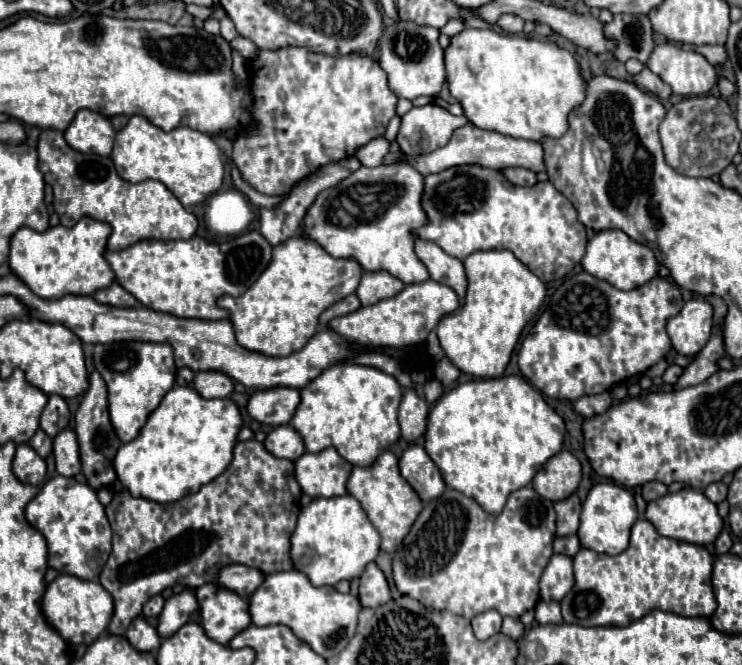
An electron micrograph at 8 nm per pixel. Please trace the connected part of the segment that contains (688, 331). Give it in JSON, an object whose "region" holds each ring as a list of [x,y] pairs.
{"region":[[[704,298],[688,300],[666,324],[674,350],[684,356],[698,354],[712,334],[712,316],[714,310]]]}

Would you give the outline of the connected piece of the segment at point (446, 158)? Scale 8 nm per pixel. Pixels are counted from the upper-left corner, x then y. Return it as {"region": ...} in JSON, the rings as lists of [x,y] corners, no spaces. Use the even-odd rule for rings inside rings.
{"region":[[[464,124],[460,126],[452,140],[440,148],[434,150],[432,154],[422,154],[422,156],[408,156],[406,158],[408,164],[412,164],[416,170],[420,170],[420,174],[428,176],[452,166],[460,166],[460,164],[478,164],[484,168],[492,168],[492,170],[504,170],[504,168],[528,168],[532,172],[544,172],[544,148],[540,142],[530,142],[530,140],[522,140],[522,138],[512,138],[512,136],[504,136],[498,132],[490,132],[490,130],[482,130],[476,128],[474,124]]]}

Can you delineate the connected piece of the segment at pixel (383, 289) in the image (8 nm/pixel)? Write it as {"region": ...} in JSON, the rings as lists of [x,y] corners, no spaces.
{"region":[[[376,270],[376,272],[366,272],[360,280],[360,286],[356,290],[356,296],[360,298],[362,306],[372,306],[384,298],[396,296],[404,284],[388,274],[386,270]]]}

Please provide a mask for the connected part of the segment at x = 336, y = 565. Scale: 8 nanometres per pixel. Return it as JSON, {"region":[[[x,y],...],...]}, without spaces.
{"region":[[[352,494],[334,498],[314,498],[298,516],[298,526],[292,534],[292,562],[296,570],[308,574],[314,586],[334,586],[340,580],[358,578],[364,572],[366,564],[376,560],[378,552],[380,552],[380,534]]]}

